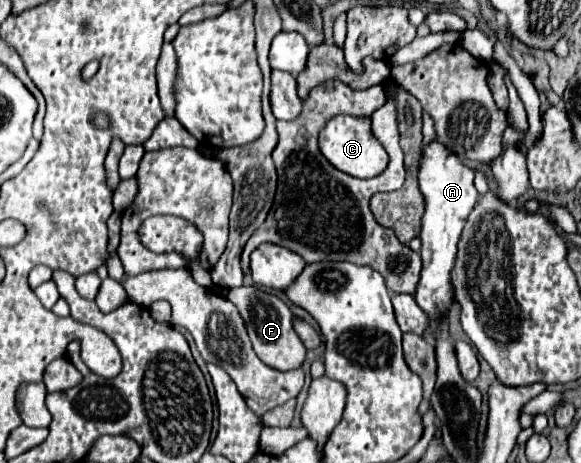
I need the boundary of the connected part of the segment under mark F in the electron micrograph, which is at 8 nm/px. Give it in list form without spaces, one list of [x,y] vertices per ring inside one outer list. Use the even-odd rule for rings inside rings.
[[[244,284],[238,288],[230,288],[226,298],[230,302],[234,302],[238,312],[242,314],[242,320],[246,322],[246,332],[254,346],[254,352],[258,354],[258,358],[264,364],[270,364],[276,370],[300,368],[300,364],[304,362],[304,356],[306,356],[306,348],[292,326],[294,316],[290,312],[290,308],[278,296],[268,294],[252,284]]]

